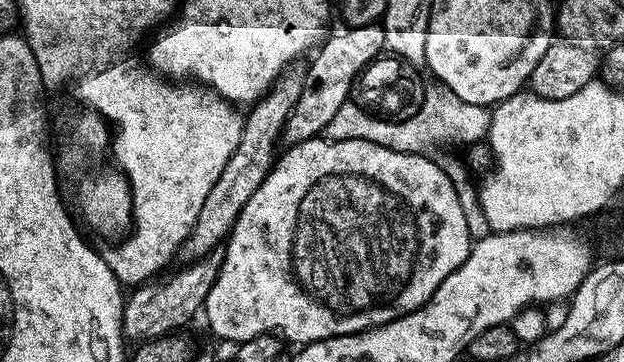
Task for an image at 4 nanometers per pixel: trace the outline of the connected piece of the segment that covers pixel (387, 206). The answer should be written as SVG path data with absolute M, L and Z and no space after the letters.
M324 136L301 142L297 146L289 146L286 151L285 155L282 153L274 161L269 175L265 177L263 184L259 184L255 196L247 200L224 243L221 271L203 307L203 318L209 321L215 337L233 342L232 344L240 344L257 336L276 332L282 339L290 338L296 344L308 344L370 330L415 312L437 291L439 284L443 284L443 280L447 280L447 276L451 276L451 272L455 272L455 268L459 268L463 260L467 260L471 249L467 216L463 216L463 208L459 204L459 196L452 180L436 161L432 162L432 157L395 152L367 140L331 142Z

